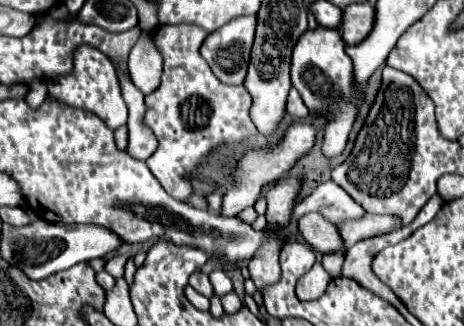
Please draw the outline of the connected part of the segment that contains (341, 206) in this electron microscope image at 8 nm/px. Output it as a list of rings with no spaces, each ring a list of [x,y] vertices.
[[[326,181],[322,185],[318,185],[312,195],[308,195],[304,201],[298,201],[292,213],[292,223],[290,227],[282,229],[284,237],[294,237],[296,235],[296,217],[302,217],[304,213],[310,211],[318,211],[324,217],[328,217],[328,221],[332,221],[334,225],[344,221],[344,219],[358,219],[364,215],[364,209],[360,209],[360,205],[356,205],[356,201],[352,201],[352,197],[334,181]]]

